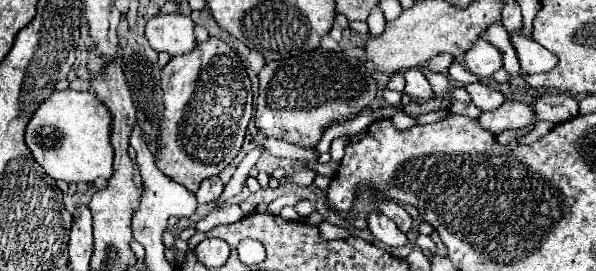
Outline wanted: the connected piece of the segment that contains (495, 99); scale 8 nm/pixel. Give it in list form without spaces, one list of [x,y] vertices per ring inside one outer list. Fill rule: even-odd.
[[[469,83],[465,85],[465,91],[471,95],[471,101],[481,109],[481,111],[493,111],[503,103],[503,95],[483,83]]]

